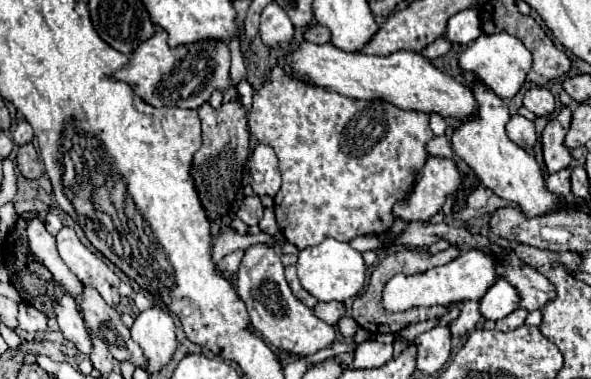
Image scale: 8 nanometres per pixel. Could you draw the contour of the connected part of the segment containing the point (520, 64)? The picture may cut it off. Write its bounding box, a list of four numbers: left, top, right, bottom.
[460,33,532,99]

